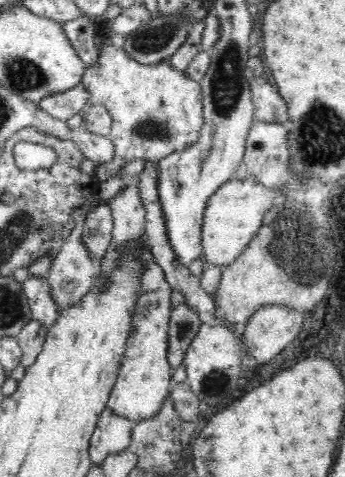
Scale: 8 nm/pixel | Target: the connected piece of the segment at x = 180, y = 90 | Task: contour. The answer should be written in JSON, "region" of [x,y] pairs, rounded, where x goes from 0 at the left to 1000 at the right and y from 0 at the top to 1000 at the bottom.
{"region":[[[313,55],[281,57],[272,69],[278,88],[278,130],[267,138],[246,138],[232,176],[249,187],[261,220],[296,218],[313,226],[328,247],[328,264],[316,289],[330,300],[333,323],[359,335],[417,333],[426,340],[455,342],[470,331],[504,319],[545,314],[583,287],[594,268],[588,191],[583,178],[533,147],[513,147],[487,126],[464,126],[452,134],[409,134],[365,107],[351,84],[328,73]]]}

